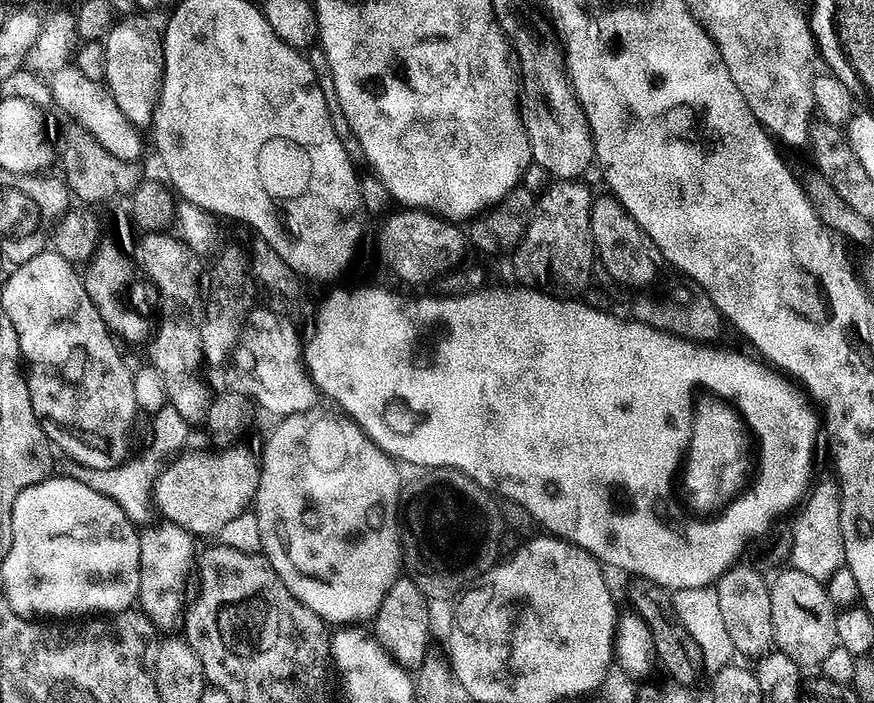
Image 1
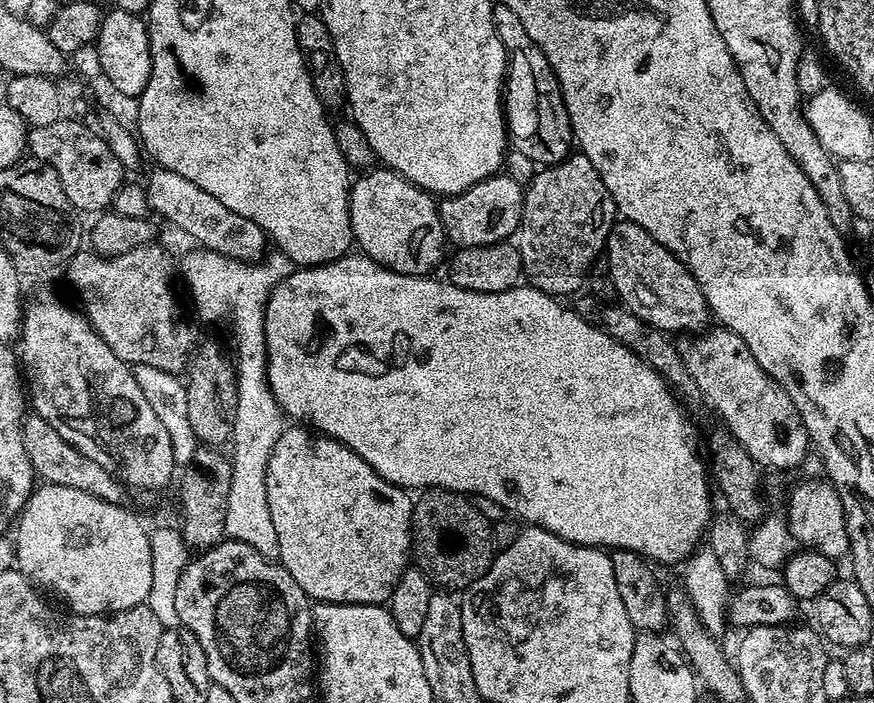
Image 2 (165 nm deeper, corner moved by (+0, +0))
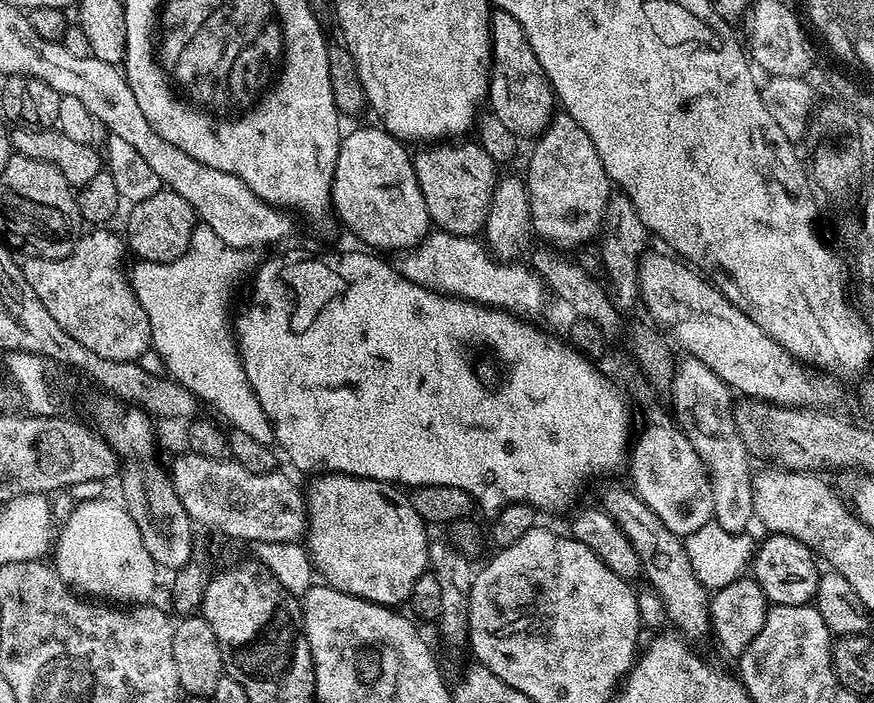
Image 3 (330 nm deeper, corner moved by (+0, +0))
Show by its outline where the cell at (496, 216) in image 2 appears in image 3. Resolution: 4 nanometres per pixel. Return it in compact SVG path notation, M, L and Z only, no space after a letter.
M432 142L412 156L412 165L426 198L428 219L441 232L455 236L476 236L483 233L490 210L492 192L496 189L498 166L482 150L479 142Z

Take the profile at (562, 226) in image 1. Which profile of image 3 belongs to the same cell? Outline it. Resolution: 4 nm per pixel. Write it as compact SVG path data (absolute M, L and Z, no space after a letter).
M557 111L535 144L536 149L528 160L528 176L526 175L532 231L543 243L557 250L576 250L589 243L596 231L596 235L601 231L610 208L613 185L602 166L602 158L598 158L598 150L594 150L594 142L590 142L590 134L586 134L586 130L582 130L582 126L578 126L578 122L574 122L574 118L570 118L567 112Z

